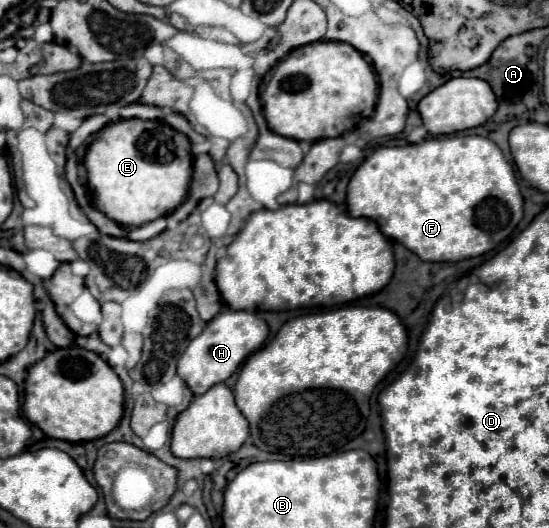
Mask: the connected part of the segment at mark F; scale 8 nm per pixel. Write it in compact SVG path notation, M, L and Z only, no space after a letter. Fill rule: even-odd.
M456 135L430 137L416 145L376 149L352 175L346 203L352 217L368 217L376 221L386 237L396 239L422 261L458 263L470 257L480 257L506 241L522 219L524 201L514 169L494 141L476 135Z

